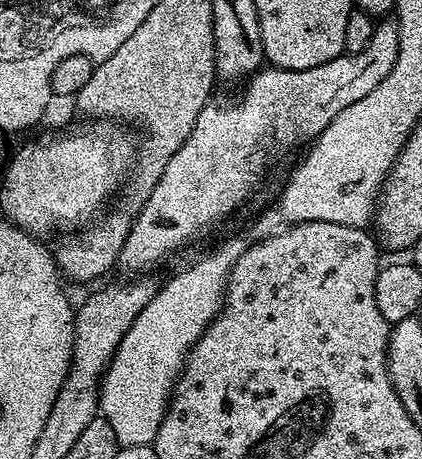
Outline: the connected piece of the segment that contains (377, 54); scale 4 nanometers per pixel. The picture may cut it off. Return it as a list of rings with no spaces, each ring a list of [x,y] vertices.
[[[387,16],[375,22],[373,36],[361,52],[344,52],[317,68],[263,68],[246,79],[244,86],[247,87],[239,99],[216,97],[207,102],[205,108],[201,108],[201,116],[197,116],[197,124],[193,124],[193,132],[189,132],[185,144],[173,152],[169,164],[165,164],[165,172],[161,172],[161,180],[157,180],[157,188],[153,188],[149,200],[131,223],[131,231],[119,254],[118,269],[123,269],[129,274],[127,276],[142,275],[142,270],[153,269],[174,250],[189,245],[194,238],[213,229],[222,218],[229,217],[258,188],[259,177],[266,172],[274,154],[299,146],[302,142],[310,143],[337,115],[345,112],[349,104],[357,104],[357,100],[369,96],[369,92],[373,92],[373,88],[389,76],[398,51],[399,23],[394,17]]]

